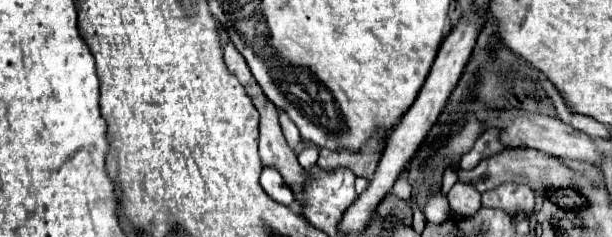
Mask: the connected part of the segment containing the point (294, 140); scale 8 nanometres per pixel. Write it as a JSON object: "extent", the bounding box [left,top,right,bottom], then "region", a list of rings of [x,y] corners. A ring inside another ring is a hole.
{"extent":[278,109,300,149],"region":[[[278,109],[278,119],[280,119],[280,127],[282,127],[282,133],[284,133],[284,137],[286,137],[286,141],[288,141],[288,145],[294,149],[296,145],[298,145],[298,141],[300,141],[300,133],[298,133],[298,129],[296,129],[296,125],[290,121],[290,117],[286,115],[286,111],[282,111],[282,109]]]}

